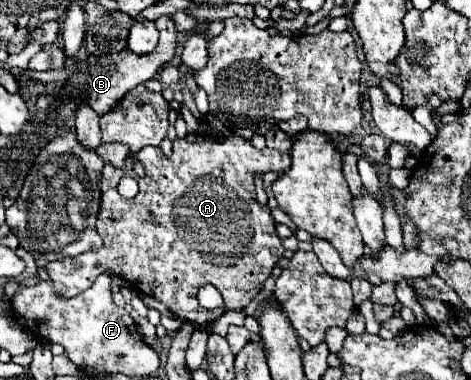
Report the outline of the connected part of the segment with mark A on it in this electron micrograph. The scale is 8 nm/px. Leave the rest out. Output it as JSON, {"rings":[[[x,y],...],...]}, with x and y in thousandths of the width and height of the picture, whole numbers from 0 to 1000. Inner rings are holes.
{"rings":[[[416,350],[416,355],[395,355],[395,361],[386,361],[386,366],[369,366],[369,397],[365,397],[361,413],[352,413],[352,408],[344,403],[340,387],[306,387],[301,397],[293,397],[293,408],[272,408],[272,413],[268,413],[268,429],[263,429],[259,439],[246,439],[246,434],[238,434],[238,429],[225,429],[225,434],[221,434],[221,461],[217,461],[217,476],[212,476],[212,497],[217,497],[212,566],[208,566],[208,582],[204,582],[204,603],[208,603],[208,613],[212,613],[212,624],[217,624],[217,634],[221,634],[221,650],[208,655],[208,661],[195,661],[195,666],[178,666],[178,671],[153,676],[153,682],[123,682],[123,687],[110,687],[98,708],[102,708],[106,734],[115,739],[119,771],[123,771],[127,782],[157,782],[157,776],[174,771],[178,761],[187,761],[212,718],[221,718],[221,713],[234,708],[238,718],[246,718],[246,724],[263,729],[272,745],[280,745],[280,755],[293,761],[297,771],[310,771],[310,776],[318,776],[318,782],[344,792],[344,797],[348,797],[374,834],[382,834],[382,839],[399,839],[399,845],[412,845],[412,850],[442,850],[442,845],[463,839],[463,834],[467,834],[476,818],[484,818],[484,813],[505,813],[505,818],[510,818],[510,813],[522,813],[527,797],[548,776],[556,745],[569,734],[569,724],[577,718],[582,697],[590,692],[590,682],[594,682],[599,666],[603,666],[599,634],[590,629],[586,603],[582,603],[586,587],[582,587],[582,576],[577,576],[577,566],[573,566],[573,550],[569,550],[569,545],[552,545],[552,539],[544,534],[539,461],[556,461],[556,455],[569,455],[569,450],[607,450],[607,445],[616,439],[616,429],[620,429],[620,418],[616,418],[611,403],[582,397],[582,392],[573,392],[573,387],[544,392],[531,371],[522,371],[522,366],[514,366],[510,355],[497,355],[497,350],[484,350],[484,355],[420,355],[420,350]],[[285,418],[297,424],[297,429],[306,434],[310,466],[306,466],[306,471],[289,471],[293,487],[297,487],[297,508],[293,508],[285,524],[263,524],[263,518],[251,508],[251,482],[255,482],[255,471],[259,471],[263,461],[285,466],[285,450],[280,450]],[[437,745],[450,745],[450,750],[463,755],[463,766],[471,771],[471,782],[476,782],[476,808],[471,808],[471,813],[433,813],[433,808],[420,803],[416,771],[420,771],[420,761],[425,761],[429,750],[437,750]]]}

